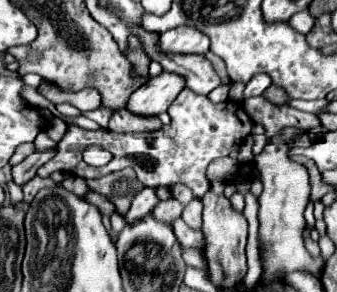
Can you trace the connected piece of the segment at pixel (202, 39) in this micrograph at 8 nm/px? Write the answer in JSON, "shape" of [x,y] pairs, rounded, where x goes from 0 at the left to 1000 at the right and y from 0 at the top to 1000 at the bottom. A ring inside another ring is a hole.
{"shape":[[[516,96],[475,116],[469,171],[475,178],[528,178],[528,185],[611,185],[623,137],[576,96]]]}

